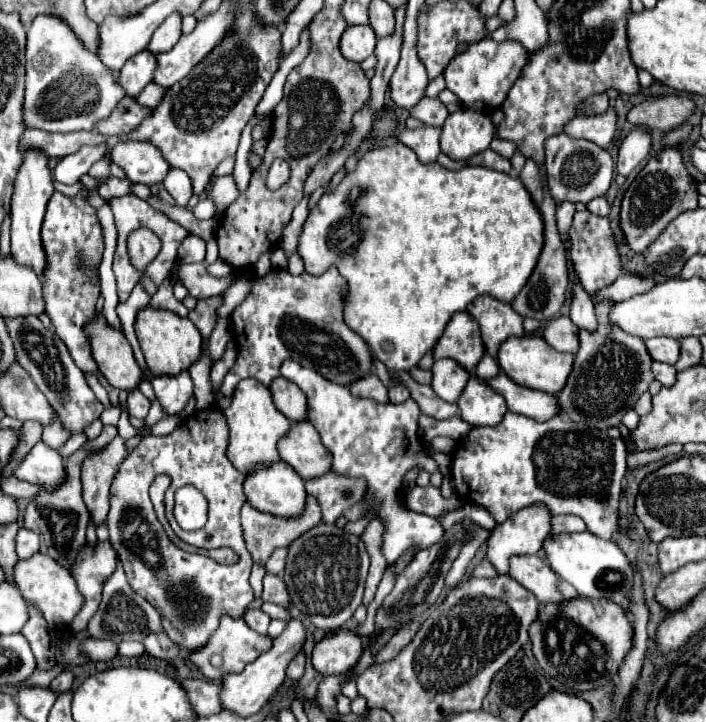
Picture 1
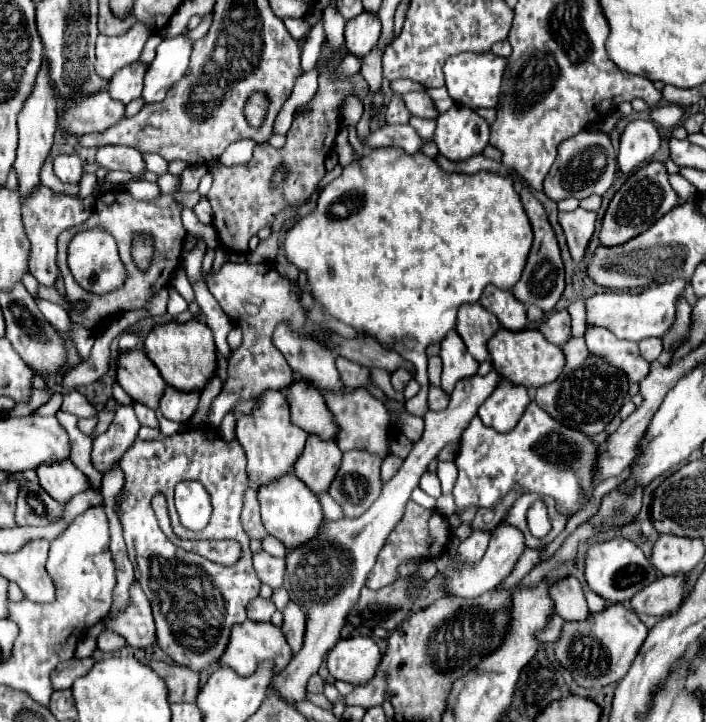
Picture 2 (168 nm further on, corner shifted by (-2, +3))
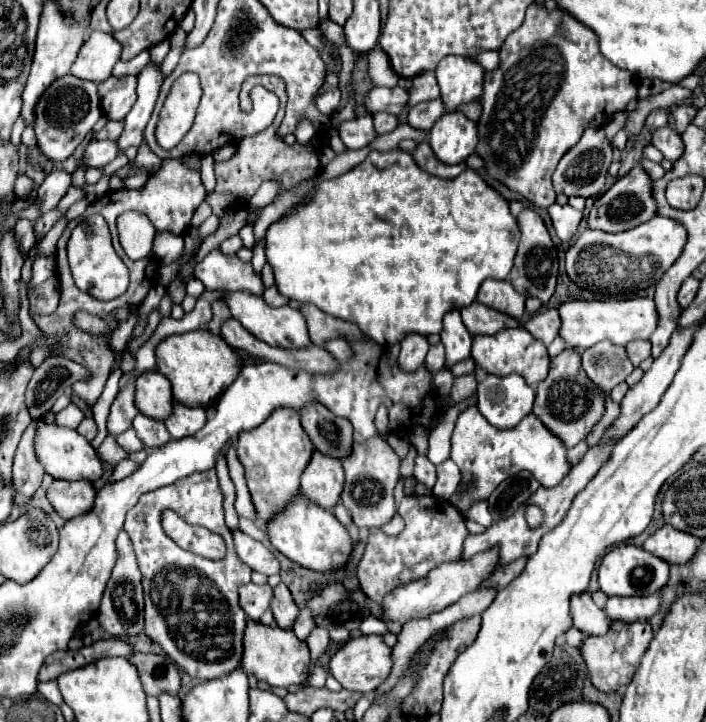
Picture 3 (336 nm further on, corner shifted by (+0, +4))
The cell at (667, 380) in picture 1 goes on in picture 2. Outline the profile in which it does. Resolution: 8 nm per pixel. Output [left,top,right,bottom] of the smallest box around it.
[585,327,649,383]

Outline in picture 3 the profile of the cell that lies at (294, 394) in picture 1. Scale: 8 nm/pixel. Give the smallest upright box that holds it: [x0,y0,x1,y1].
[299,402,353,458]

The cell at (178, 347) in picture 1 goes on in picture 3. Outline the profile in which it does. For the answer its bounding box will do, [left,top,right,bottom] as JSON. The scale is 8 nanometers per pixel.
[155,328,241,406]

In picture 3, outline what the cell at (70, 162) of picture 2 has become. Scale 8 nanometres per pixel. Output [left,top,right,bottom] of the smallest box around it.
[37,170,71,208]

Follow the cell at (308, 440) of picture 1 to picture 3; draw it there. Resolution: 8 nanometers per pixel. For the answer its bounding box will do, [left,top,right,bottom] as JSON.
[301,450,343,510]

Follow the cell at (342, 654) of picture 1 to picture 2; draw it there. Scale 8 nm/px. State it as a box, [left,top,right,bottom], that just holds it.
[327,637,381,685]

